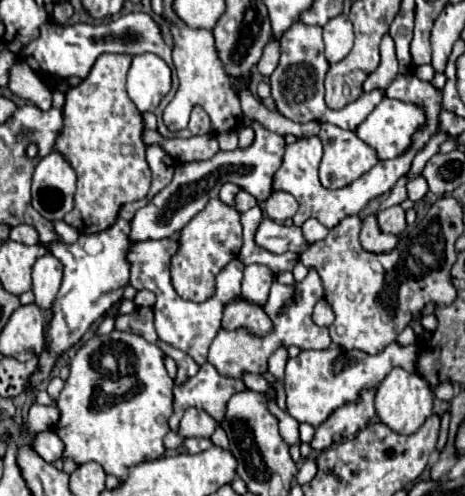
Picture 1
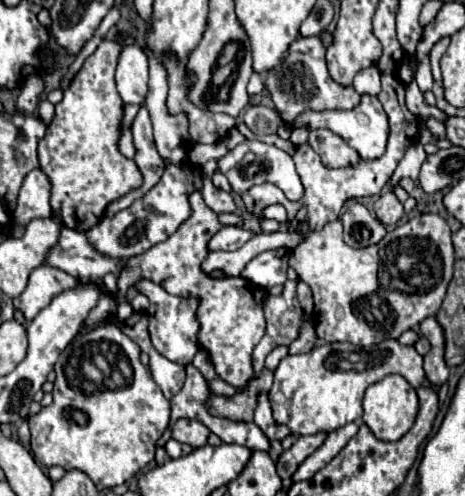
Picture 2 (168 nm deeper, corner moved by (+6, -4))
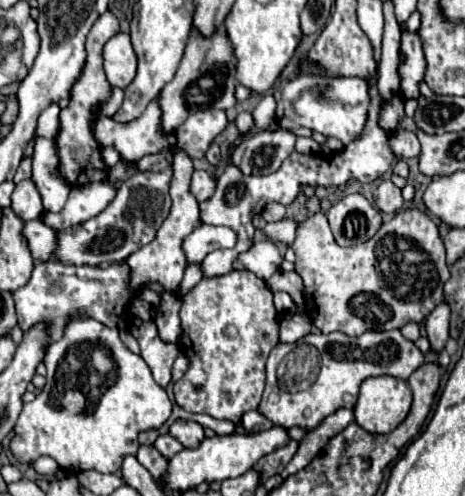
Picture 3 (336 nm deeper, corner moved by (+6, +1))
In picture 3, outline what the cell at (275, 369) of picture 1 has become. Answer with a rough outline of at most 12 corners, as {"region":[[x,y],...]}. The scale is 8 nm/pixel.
{"region":[[311,319],[281,321],[279,341],[297,343],[311,331]]}

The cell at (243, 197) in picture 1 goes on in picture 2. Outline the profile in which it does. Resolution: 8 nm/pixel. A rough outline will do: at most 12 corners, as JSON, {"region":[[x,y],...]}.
{"region":[[217,162],[203,166],[201,196],[213,212],[235,212],[231,194],[211,182]]}

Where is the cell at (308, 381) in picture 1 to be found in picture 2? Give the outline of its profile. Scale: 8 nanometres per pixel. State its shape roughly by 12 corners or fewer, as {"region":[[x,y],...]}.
{"region":[[391,338],[285,356],[273,418],[297,436],[361,416],[387,374],[425,380],[417,350]]}

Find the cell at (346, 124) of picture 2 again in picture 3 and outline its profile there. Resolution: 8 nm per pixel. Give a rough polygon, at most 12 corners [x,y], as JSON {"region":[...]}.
{"region":[[299,75],[277,103],[277,121],[361,139],[369,83]]}

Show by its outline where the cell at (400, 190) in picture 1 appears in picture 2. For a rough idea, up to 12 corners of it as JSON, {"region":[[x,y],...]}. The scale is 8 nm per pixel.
{"region":[[411,144],[395,168],[391,184],[403,176],[417,178],[427,154]]}

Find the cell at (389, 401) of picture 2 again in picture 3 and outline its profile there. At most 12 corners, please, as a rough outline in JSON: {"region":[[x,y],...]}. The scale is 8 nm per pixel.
{"region":[[365,379],[353,409],[373,435],[391,433],[413,401],[407,381]]}

